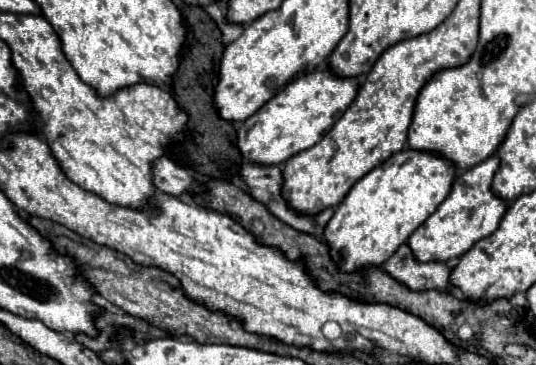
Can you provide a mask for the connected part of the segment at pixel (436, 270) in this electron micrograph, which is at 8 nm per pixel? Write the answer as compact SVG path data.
M401 245L391 259L385 261L385 269L397 281L413 287L415 291L425 289L451 289L449 273L451 269L445 263L421 263L413 259L407 245Z

